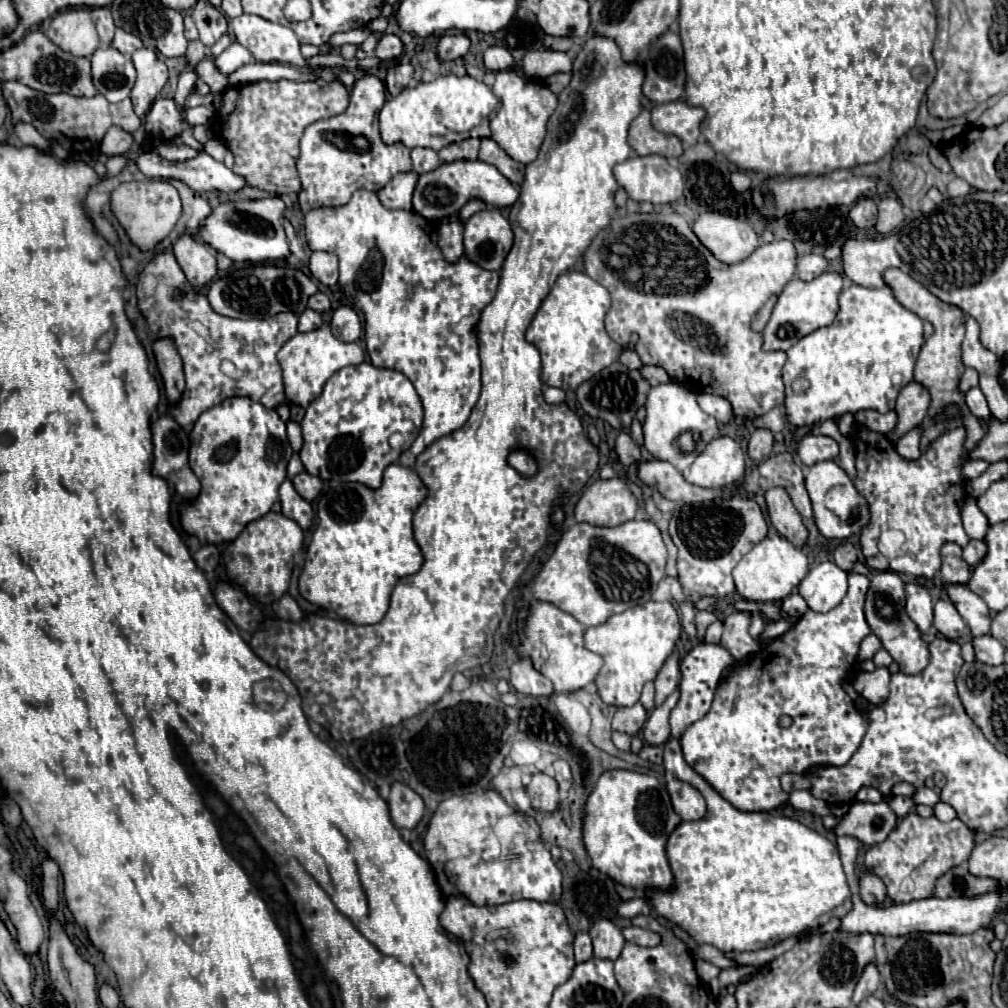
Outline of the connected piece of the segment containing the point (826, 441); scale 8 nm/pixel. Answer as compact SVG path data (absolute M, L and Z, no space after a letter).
M808 434L798 446L798 458L802 464L812 466L822 460L834 460L838 456L838 442L828 436Z

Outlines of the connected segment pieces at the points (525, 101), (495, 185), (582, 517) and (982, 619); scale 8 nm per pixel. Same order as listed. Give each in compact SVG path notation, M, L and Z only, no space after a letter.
M500 70L496 72L496 80L492 84L494 96L500 100L498 114L490 120L492 138L500 144L500 148L520 164L530 164L536 160L540 144L546 136L546 124L552 112L558 106L558 96L546 88L542 82L534 82L520 70Z
M456 160L450 164L440 164L436 170L420 176L414 192L414 210L428 220L438 220L460 212L460 208L472 198L482 198L488 206L504 208L516 202L518 188L494 166L482 160Z
M620 478L596 480L584 490L580 500L576 502L574 518L576 518L576 522L588 522L592 526L620 526L620 524L632 520L636 510L638 510L636 498L632 496L628 486Z
M944 584L944 586L940 586L940 590L942 590L942 594L946 594L952 600L952 604L960 612L960 616L966 620L966 624L970 626L974 636L982 636L982 634L990 632L988 606L984 604L984 600L980 596L976 596L976 592L972 592L964 584Z

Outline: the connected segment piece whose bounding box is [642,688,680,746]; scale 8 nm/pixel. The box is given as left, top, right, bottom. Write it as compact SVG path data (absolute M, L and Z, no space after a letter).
M676 688L676 690L666 698L666 702L650 714L650 718L646 720L644 730L642 730L642 736L644 736L646 742L658 746L658 744L664 744L664 742L670 738L668 716L670 716L672 708L678 704L678 700L680 700L680 692L678 692L678 688Z

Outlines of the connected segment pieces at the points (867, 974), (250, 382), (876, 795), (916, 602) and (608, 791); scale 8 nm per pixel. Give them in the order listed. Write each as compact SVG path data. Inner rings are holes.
M872 962L872 964L868 964L868 966L864 968L864 972L862 972L862 976L860 976L858 984L856 984L856 990L854 990L852 1002L858 1004L862 998L874 994L876 988L878 988L878 984L880 984L880 972L878 972L876 964Z
M162 252L154 256L142 270L142 276L152 274L156 278L156 288L152 294L152 304L156 308L138 308L144 316L152 338L172 338L174 346L184 364L186 376L186 390L182 400L170 408L174 420L190 432L196 418L220 404L224 398L230 396L250 396L252 400L264 404L266 408L276 410L280 404L290 408L292 420L304 418L304 408L288 402L282 384L282 368L278 364L278 350L298 334L298 316L292 312L284 312L280 316L264 318L264 320L236 320L228 316L220 316L208 304L208 298L198 294L188 278L184 276L182 268L178 266L172 252ZM230 360L238 370L242 370L240 380L232 380L220 370L220 362Z
M862 788L856 794L856 800L858 802L880 802L880 800L884 800L884 796L878 790L874 790L874 788Z
M906 584L906 612L920 632L932 626L932 596L920 584Z
M612 770L600 776L596 788L592 788L592 796L588 796L588 804L584 804L582 840L592 860L592 866L608 874L612 880L630 886L634 890L646 890L646 888L668 890L674 886L674 876L670 872L666 858L666 840L680 822L682 822L680 816L674 812L670 804L668 790L664 784L658 782L658 778L632 770Z

